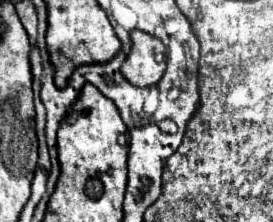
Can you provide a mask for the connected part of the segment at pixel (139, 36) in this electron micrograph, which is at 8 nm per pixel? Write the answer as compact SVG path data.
M134 30L130 36L132 50L120 72L134 86L156 86L166 72L166 46L156 36L140 30Z

